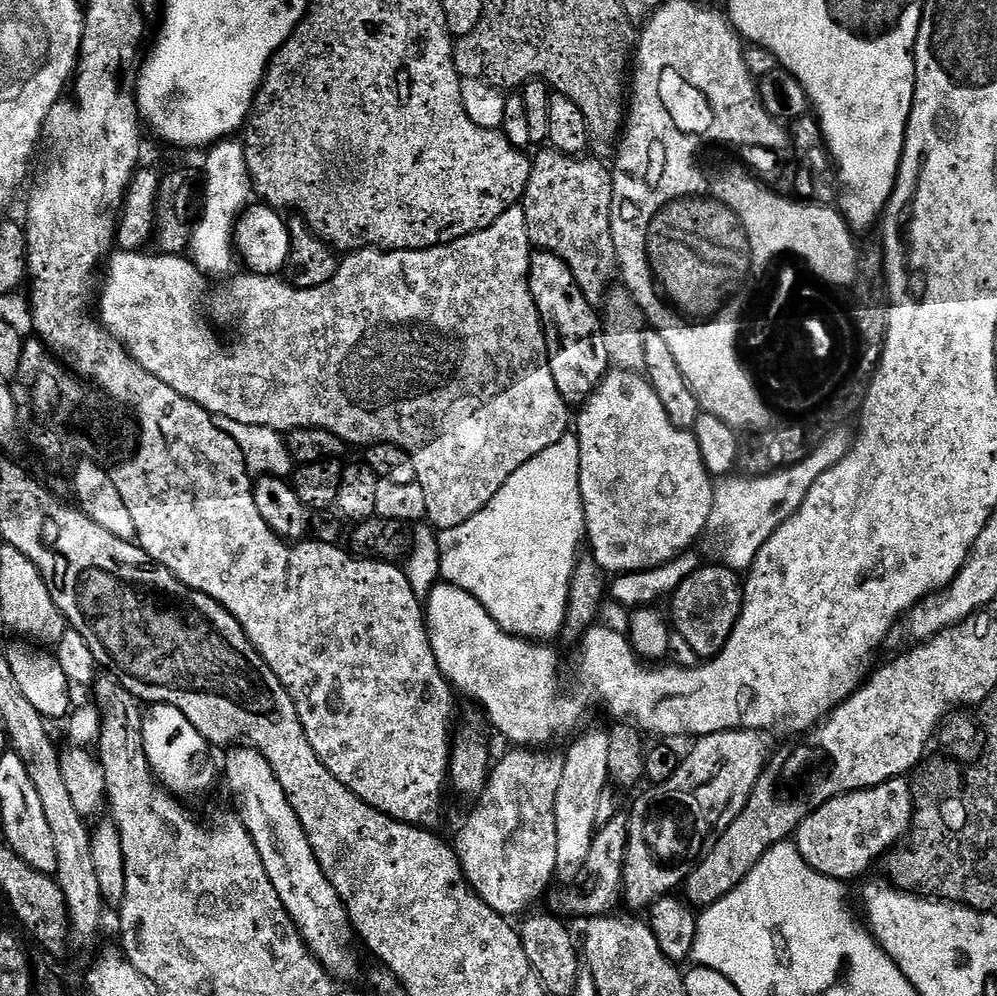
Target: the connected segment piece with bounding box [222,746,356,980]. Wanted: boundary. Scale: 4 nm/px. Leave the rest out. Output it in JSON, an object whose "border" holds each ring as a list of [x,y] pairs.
{"border":[[[232,746],[227,752],[224,768],[222,764],[222,780],[228,783],[236,799],[235,811],[252,835],[262,866],[266,866],[266,874],[270,874],[270,882],[274,882],[278,898],[282,898],[282,906],[286,906],[288,917],[296,923],[304,944],[316,955],[316,961],[327,970],[328,975],[350,979],[356,972],[356,956],[348,949],[348,939],[354,936],[348,912],[334,886],[330,886],[322,866],[318,866],[318,858],[314,858],[314,850],[306,838],[302,822],[298,822],[298,814],[294,814],[282,784],[274,778],[270,762],[266,762],[257,748]]]}

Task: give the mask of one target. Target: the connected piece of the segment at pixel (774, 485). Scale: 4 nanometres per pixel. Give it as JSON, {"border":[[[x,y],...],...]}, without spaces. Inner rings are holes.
{"border":[[[843,425],[823,437],[818,442],[818,448],[808,458],[803,457],[800,461],[769,474],[730,478],[721,483],[719,481],[713,491],[709,523],[713,529],[716,528],[720,538],[725,566],[737,572],[751,569],[766,542],[801,508],[818,478],[846,456],[854,439],[853,427]]]}

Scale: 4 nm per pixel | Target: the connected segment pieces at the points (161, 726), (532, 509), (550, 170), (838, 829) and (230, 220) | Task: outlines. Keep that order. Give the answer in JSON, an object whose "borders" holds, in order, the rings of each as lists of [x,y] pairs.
{"borders":[[[[154,704],[147,709],[144,716],[144,745],[146,746],[146,758],[150,762],[152,772],[156,775],[157,780],[173,794],[181,794],[192,796],[195,792],[204,792],[211,786],[215,780],[218,780],[218,768],[212,765],[212,760],[208,757],[210,745],[206,738],[202,738],[202,734],[198,734],[198,730],[194,730],[194,726],[190,726],[190,722],[186,718],[186,714],[182,714],[182,710],[178,710],[169,704]]],[[[575,435],[563,436],[561,440],[554,442],[554,446],[550,446],[546,450],[542,450],[542,454],[530,458],[530,462],[526,462],[526,466],[522,466],[518,470],[514,470],[514,474],[510,474],[510,478],[504,483],[502,490],[498,490],[498,494],[494,494],[494,498],[490,498],[488,505],[480,510],[478,514],[468,518],[461,526],[451,527],[450,530],[440,532],[437,537],[441,579],[466,590],[472,596],[478,598],[478,602],[482,602],[482,606],[486,606],[490,618],[494,618],[494,622],[498,622],[500,629],[507,632],[509,636],[522,636],[529,642],[552,642],[555,636],[559,637],[566,618],[570,582],[582,556],[580,544],[582,548],[586,540],[584,503],[580,497],[580,447]]],[[[547,150],[548,152],[540,152],[534,156],[532,160],[532,169],[530,170],[530,182],[524,191],[522,207],[526,214],[526,226],[528,227],[528,237],[532,243],[533,249],[541,252],[549,252],[558,258],[562,258],[562,262],[566,262],[566,266],[570,266],[570,270],[574,274],[574,278],[578,282],[578,286],[582,290],[582,294],[586,298],[586,302],[590,302],[593,306],[600,306],[604,303],[604,297],[608,294],[608,289],[613,287],[614,281],[618,276],[618,265],[616,262],[616,251],[614,250],[614,234],[612,233],[612,174],[606,167],[603,168],[601,161],[596,158],[581,158],[578,156],[567,156],[564,152],[555,150]]],[[[907,779],[887,780],[866,790],[836,796],[816,808],[797,826],[794,843],[798,854],[818,874],[851,882],[860,876],[880,855],[891,853],[900,839],[909,835],[912,826],[912,785]]],[[[229,138],[220,141],[207,156],[208,161],[204,164],[204,172],[202,171],[202,211],[195,228],[192,229],[190,259],[205,277],[231,277],[232,267],[238,264],[238,257],[234,251],[236,221],[250,203],[250,197],[253,195],[252,181],[248,178],[246,154],[239,139]]]]}

